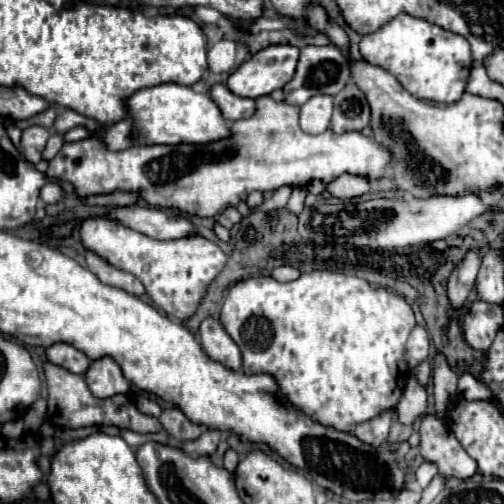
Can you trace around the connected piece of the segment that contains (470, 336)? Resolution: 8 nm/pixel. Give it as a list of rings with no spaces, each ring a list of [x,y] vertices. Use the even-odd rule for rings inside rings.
[[[477,299],[471,303],[469,311],[461,319],[461,337],[469,347],[477,351],[487,351],[501,325],[503,307]]]

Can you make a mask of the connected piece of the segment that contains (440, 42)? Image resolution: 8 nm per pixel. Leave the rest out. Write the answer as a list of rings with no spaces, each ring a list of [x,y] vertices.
[[[407,13],[397,15],[391,19],[391,23],[377,29],[375,33],[363,35],[359,49],[363,59],[395,75],[403,89],[413,97],[433,103],[459,101],[473,63],[467,39]]]

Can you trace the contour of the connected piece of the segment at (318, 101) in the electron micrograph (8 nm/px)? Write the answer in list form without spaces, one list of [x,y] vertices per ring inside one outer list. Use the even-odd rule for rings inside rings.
[[[315,95],[301,107],[301,129],[305,133],[323,133],[329,127],[333,111],[331,95]]]

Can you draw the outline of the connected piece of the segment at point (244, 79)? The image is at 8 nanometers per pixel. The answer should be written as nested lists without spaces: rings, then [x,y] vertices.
[[[271,45],[267,49],[257,51],[251,55],[249,61],[241,63],[235,73],[227,79],[227,89],[235,91],[235,95],[243,95],[247,99],[257,99],[261,95],[269,95],[275,89],[281,89],[295,73],[295,65],[299,59],[299,49],[293,45]]]

